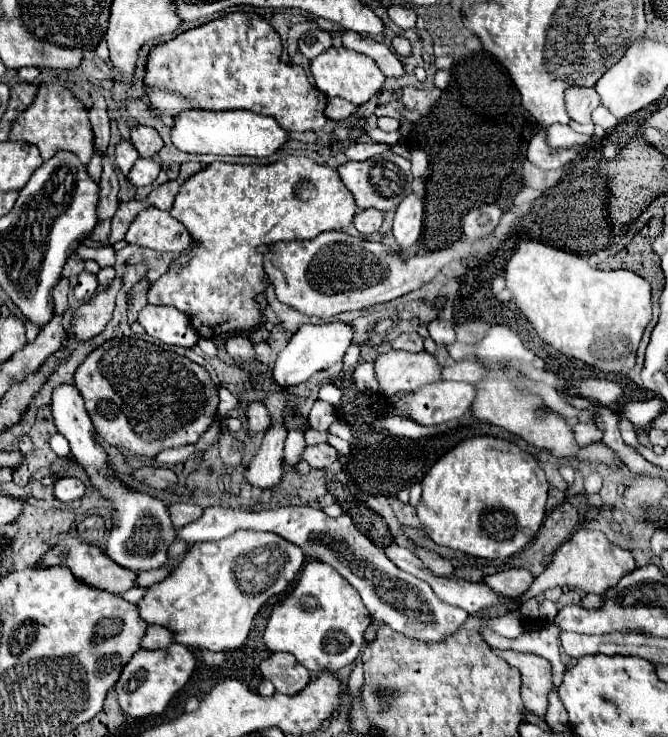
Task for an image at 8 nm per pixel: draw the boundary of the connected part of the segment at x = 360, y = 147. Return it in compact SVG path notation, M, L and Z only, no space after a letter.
M353 143L351 147L345 149L347 159L351 161L365 161L375 155L391 153L391 145L381 145L381 143Z

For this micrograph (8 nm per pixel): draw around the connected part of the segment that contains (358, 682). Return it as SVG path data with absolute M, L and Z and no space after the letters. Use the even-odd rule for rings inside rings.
M362 662L355 665L351 674L349 675L348 690L350 689L351 695L355 697L361 697L361 688L363 686L364 676L363 676L363 666Z

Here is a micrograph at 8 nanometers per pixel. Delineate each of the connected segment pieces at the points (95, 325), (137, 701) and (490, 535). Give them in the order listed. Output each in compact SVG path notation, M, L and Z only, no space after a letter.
M115 277L109 287L101 293L95 293L89 303L83 303L75 313L73 313L73 331L77 339L91 339L103 331L107 321L111 319L113 307L115 307L115 297L119 289L123 287L123 279Z
M173 643L167 649L139 649L135 657L125 665L119 683L115 687L119 695L119 705L129 717L147 717L161 713L171 697L189 681L197 665L193 651L181 643Z
M470 437L458 443L455 449L435 461L421 485L423 495L417 503L417 517L437 545L445 545L471 557L503 561L531 543L543 523L545 501L549 495L549 483L537 459L514 442L495 437Z

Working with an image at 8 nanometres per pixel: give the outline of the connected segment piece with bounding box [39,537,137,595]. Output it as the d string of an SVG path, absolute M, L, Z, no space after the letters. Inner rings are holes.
M65 537L65 539L57 541L55 547L47 553L47 559L41 561L39 565L67 565L75 573L75 577L79 577L81 581L87 581L89 585L95 585L97 589L105 589L105 591L111 591L117 595L121 595L137 585L137 571L131 571L131 569L115 563L111 557L105 555L103 549L81 543L75 537Z

